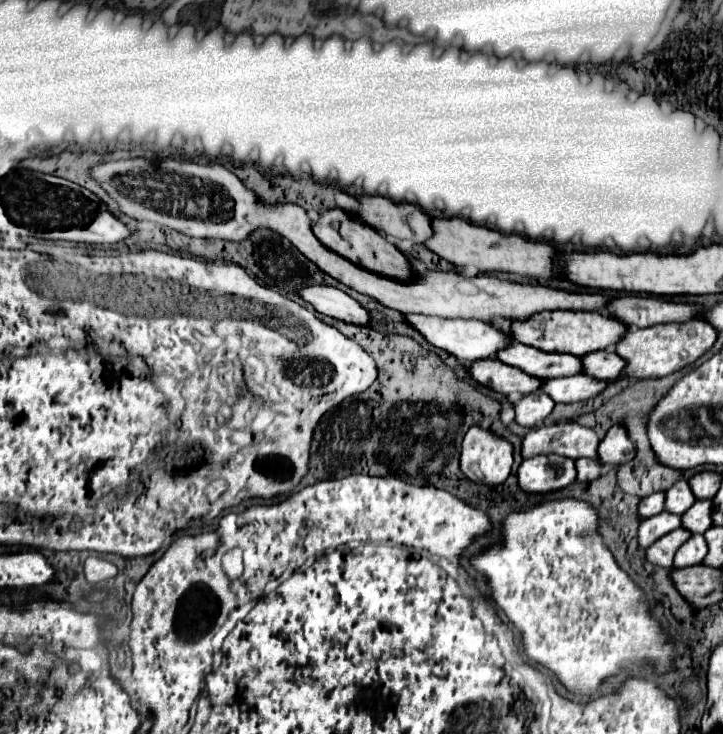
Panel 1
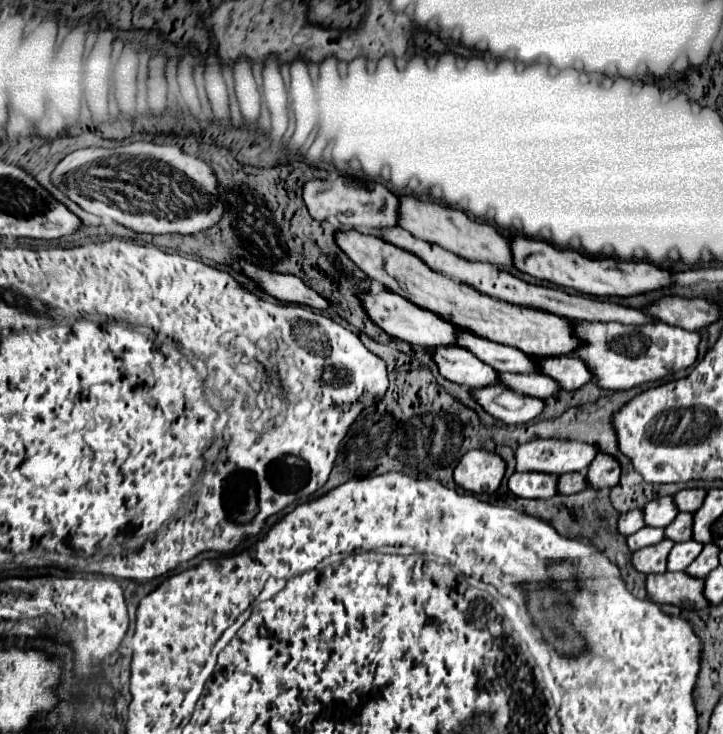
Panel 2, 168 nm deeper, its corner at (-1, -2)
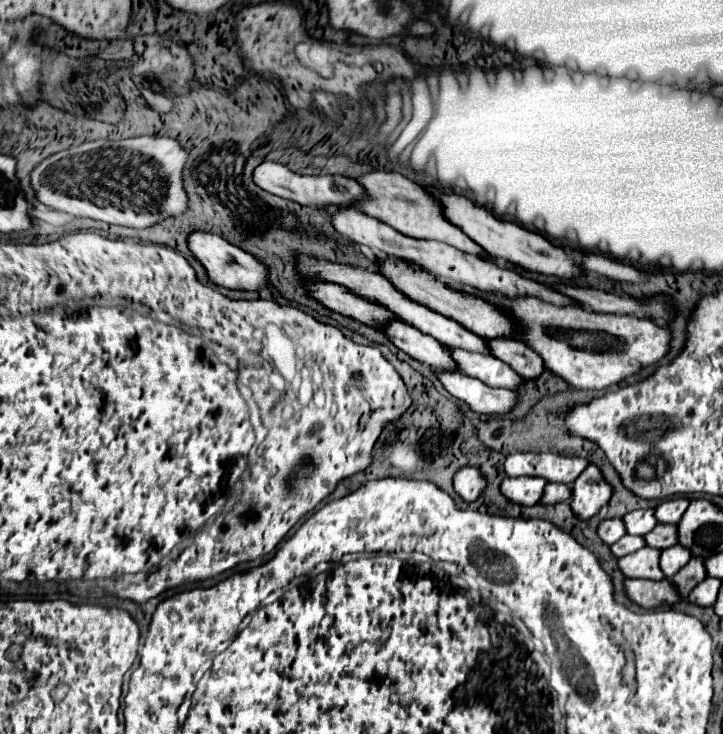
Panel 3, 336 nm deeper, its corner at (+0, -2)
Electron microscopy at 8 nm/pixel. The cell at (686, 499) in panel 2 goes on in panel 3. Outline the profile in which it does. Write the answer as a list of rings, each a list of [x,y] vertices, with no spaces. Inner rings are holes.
[[[683,496],[681,498],[671,498],[671,500],[665,500],[657,506],[655,516],[663,524],[677,524],[681,520],[683,512],[687,510],[687,506],[689,506],[687,498],[683,498]]]

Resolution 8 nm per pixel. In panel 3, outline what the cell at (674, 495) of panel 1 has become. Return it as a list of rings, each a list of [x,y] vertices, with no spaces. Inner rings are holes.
[[[655,508],[633,510],[633,512],[625,514],[623,520],[625,520],[625,526],[627,526],[627,534],[637,534],[637,536],[649,534],[659,524],[657,518],[655,518]]]

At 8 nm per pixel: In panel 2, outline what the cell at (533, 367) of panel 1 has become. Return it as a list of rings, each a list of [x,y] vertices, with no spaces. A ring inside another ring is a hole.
[[[462,332],[458,346],[472,352],[478,360],[486,362],[496,372],[520,372],[520,374],[522,372],[538,372],[534,360],[530,356],[526,356],[524,352],[520,352],[512,346],[490,342],[486,338],[474,336],[470,332]]]

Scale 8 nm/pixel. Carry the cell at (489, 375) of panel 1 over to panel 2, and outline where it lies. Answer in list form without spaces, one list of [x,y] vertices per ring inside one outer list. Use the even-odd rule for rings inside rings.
[[[434,348],[430,350],[432,360],[436,362],[440,374],[456,384],[466,388],[482,388],[490,384],[498,384],[498,374],[488,364],[474,358],[464,348]]]

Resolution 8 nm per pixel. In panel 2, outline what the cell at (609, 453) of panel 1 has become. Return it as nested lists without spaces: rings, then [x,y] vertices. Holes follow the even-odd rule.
[[[598,452],[598,456],[590,462],[586,480],[594,490],[614,488],[620,480],[620,464],[612,456],[606,456],[604,452]]]

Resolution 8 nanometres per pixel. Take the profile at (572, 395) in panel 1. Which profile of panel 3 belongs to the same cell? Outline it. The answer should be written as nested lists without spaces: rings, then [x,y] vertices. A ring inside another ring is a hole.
[[[451,350],[453,360],[459,366],[459,372],[465,372],[471,378],[479,378],[485,384],[497,386],[497,388],[509,388],[509,386],[523,386],[527,380],[519,376],[509,364],[497,360],[495,356],[481,356],[471,354],[465,350]]]

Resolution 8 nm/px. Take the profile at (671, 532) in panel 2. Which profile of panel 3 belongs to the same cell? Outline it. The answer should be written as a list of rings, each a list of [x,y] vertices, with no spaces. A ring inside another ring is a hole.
[[[657,524],[657,528],[653,528],[653,532],[649,532],[645,536],[647,546],[665,550],[669,546],[677,544],[677,526],[675,524]]]

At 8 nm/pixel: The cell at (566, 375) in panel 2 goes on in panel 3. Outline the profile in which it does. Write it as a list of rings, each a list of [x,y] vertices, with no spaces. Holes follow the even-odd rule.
[[[497,338],[489,342],[489,348],[495,358],[509,364],[519,376],[525,376],[527,380],[535,380],[547,370],[541,356],[533,352],[525,342],[513,338]]]

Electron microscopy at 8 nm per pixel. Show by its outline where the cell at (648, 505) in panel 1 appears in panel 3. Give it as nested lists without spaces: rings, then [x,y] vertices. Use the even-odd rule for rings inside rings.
[[[607,518],[599,524],[599,538],[605,542],[605,544],[615,544],[617,540],[621,540],[621,536],[625,536],[625,524],[623,524],[623,518]]]

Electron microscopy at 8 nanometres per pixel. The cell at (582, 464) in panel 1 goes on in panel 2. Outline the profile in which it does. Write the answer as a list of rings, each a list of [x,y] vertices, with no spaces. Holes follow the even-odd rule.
[[[574,472],[558,478],[558,494],[576,494],[582,492],[586,486],[588,486],[586,476],[582,472]]]

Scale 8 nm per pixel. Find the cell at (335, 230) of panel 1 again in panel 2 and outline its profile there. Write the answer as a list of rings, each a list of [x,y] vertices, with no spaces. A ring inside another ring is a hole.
[[[352,230],[352,232],[338,232],[336,242],[346,252],[346,256],[364,274],[368,274],[368,278],[380,282],[384,288],[388,288],[394,294],[400,294],[412,304],[422,306],[424,310],[440,316],[442,320],[460,326],[462,330],[466,328],[472,334],[478,334],[480,338],[514,346],[528,356],[562,356],[578,348],[580,340],[574,336],[566,318],[558,318],[556,314],[548,314],[542,310],[530,310],[524,306],[514,306],[502,300],[494,300],[466,284],[454,282],[452,278],[434,272],[418,256],[402,248],[396,248],[380,240],[378,236],[364,236]],[[470,324],[474,324],[472,326],[474,330],[470,330]]]

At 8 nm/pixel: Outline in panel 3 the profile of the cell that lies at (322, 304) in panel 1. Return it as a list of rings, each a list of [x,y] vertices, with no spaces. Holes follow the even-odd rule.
[[[193,232],[193,236],[189,236],[189,248],[193,248],[195,258],[207,268],[211,282],[217,286],[231,290],[261,290],[271,286],[269,268],[249,252],[221,240],[221,236],[213,236],[209,232]]]

